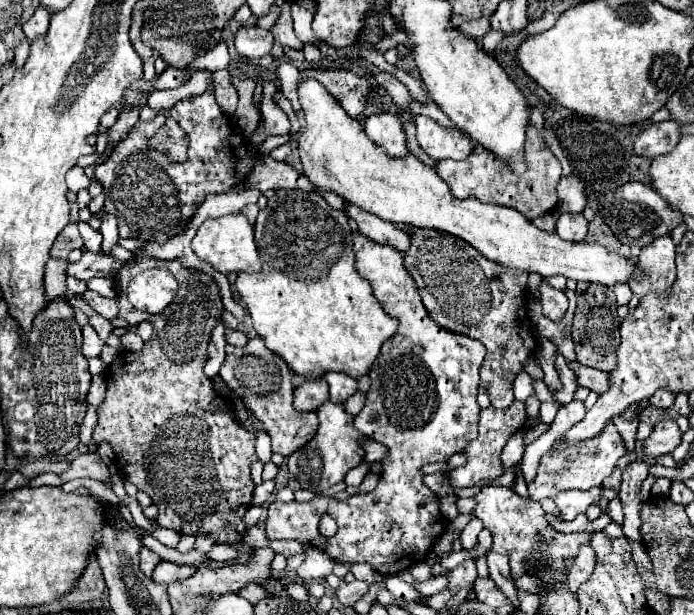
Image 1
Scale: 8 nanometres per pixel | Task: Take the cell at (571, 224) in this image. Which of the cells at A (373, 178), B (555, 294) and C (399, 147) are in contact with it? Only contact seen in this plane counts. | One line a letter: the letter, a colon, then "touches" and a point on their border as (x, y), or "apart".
A: touches (568, 239)
B: apart
C: apart

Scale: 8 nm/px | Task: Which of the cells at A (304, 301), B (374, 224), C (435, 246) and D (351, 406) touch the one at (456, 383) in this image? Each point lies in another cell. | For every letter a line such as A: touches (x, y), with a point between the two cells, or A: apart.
A: touches (375, 298)
B: touches (377, 241)
C: touches (438, 324)
D: touches (363, 406)

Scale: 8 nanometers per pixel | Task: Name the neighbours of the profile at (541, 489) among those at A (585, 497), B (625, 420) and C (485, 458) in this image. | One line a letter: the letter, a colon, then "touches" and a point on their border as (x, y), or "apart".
A: touches (571, 489)
B: touches (620, 436)
C: apart

